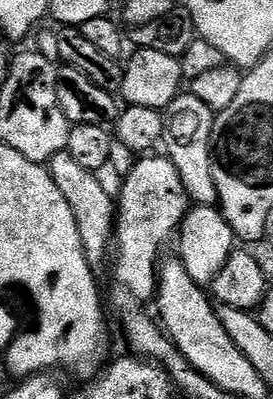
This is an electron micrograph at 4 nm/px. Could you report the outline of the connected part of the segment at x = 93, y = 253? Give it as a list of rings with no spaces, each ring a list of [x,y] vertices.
[[[65,149],[58,152],[50,160],[50,170],[54,185],[62,189],[62,197],[66,197],[66,205],[74,212],[74,221],[78,221],[78,237],[82,237],[82,249],[86,253],[86,261],[94,269],[99,268],[99,263],[104,258],[109,258],[110,248],[114,243],[114,220],[117,204],[114,195],[104,188],[101,176],[95,171],[82,169],[74,157]]]

